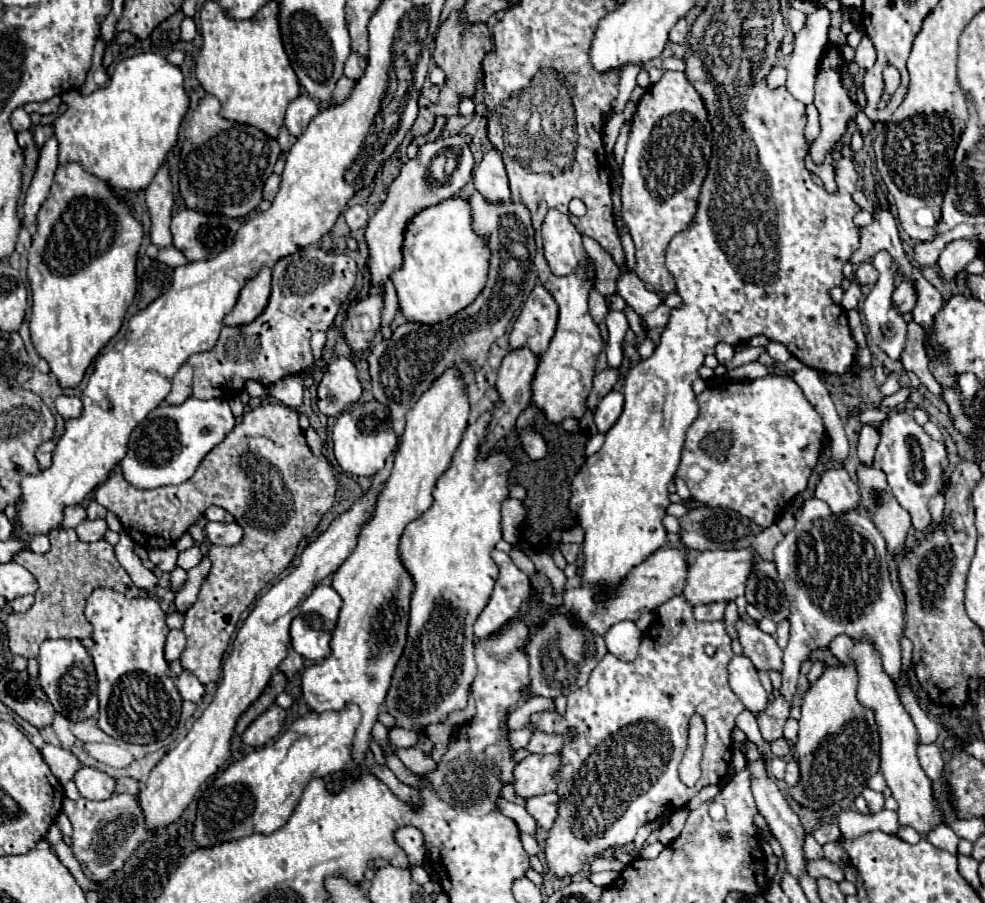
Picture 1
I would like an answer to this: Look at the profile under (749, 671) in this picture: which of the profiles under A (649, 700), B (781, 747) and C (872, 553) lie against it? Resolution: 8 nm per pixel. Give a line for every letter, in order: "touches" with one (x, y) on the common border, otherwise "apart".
A: touches (731, 687)
B: apart
C: touches (764, 709)

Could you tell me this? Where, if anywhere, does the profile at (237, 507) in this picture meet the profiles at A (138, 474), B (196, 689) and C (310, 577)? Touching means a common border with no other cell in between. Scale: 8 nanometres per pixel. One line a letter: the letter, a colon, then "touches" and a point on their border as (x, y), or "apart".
A: touches (182, 481)
B: touches (195, 676)
C: touches (225, 654)

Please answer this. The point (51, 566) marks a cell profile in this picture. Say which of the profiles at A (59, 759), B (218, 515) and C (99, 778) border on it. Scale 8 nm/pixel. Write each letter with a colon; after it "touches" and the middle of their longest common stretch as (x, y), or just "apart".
A: apart
B: apart
C: apart

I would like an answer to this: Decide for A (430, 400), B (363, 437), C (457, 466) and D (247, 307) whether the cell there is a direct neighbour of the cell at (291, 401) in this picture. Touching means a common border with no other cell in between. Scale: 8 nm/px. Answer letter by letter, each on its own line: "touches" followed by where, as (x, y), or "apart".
A: apart
B: apart
C: apart
D: apart

